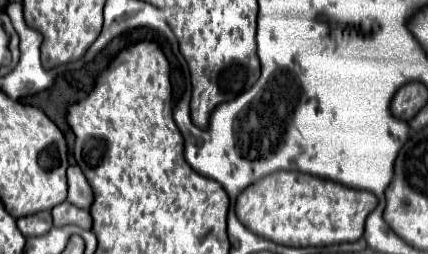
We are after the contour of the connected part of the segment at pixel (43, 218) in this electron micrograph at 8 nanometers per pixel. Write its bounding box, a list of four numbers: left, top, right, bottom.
[17,211,53,237]

